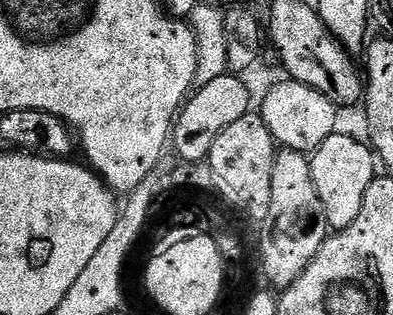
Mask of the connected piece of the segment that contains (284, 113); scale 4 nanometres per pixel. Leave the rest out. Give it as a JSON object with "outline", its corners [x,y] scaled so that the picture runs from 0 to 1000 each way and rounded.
{"outline":[[[725,244],[674,302],[659,340],[659,362],[690,410],[690,435],[705,451],[707,470],[730,479],[771,479],[794,486],[832,448],[858,413],[860,330],[812,283],[791,283],[791,270],[771,270],[761,257]]]}

